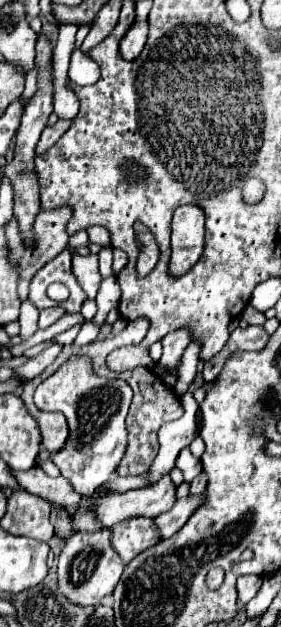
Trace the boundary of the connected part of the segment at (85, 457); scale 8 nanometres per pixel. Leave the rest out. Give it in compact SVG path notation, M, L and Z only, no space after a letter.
M86 355L70 357L52 377L38 385L34 403L42 411L60 411L68 421L70 435L64 443L66 459L56 461L62 477L82 495L92 495L98 485L106 483L120 465L126 443L126 415L132 403L132 387L120 377L100 377L92 369L92 361Z

